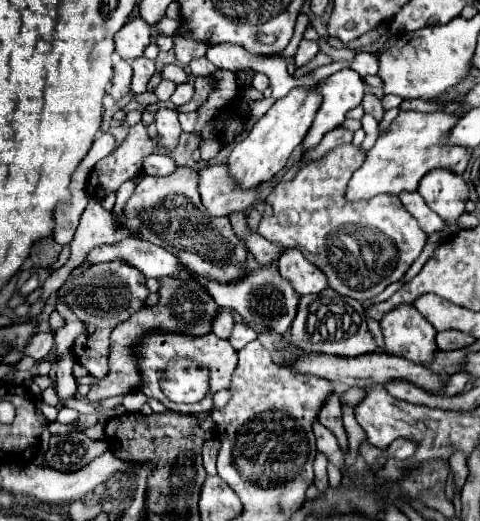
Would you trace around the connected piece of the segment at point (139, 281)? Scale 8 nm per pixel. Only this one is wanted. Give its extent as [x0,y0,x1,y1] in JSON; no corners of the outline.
[64,261,148,379]

